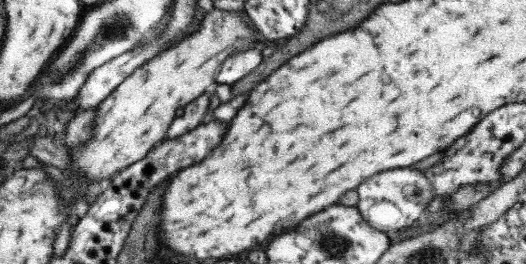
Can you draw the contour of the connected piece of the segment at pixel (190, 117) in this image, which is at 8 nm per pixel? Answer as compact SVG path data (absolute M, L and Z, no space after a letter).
M206 91L202 96L196 97L194 101L183 106L183 113L179 117L174 117L165 133L165 139L180 137L183 133L194 129L201 123L203 115L208 111L209 99L215 95L213 91Z

